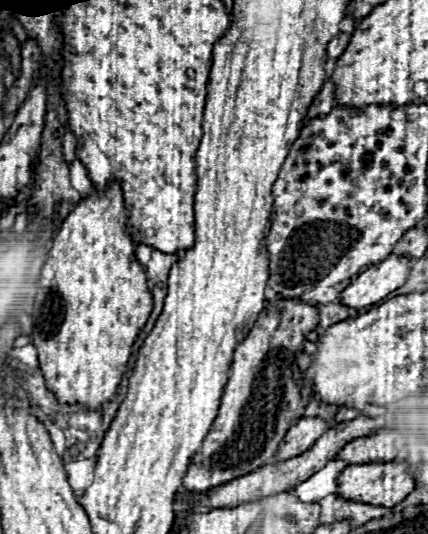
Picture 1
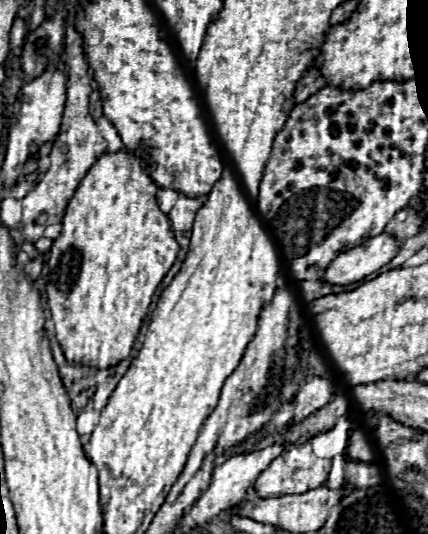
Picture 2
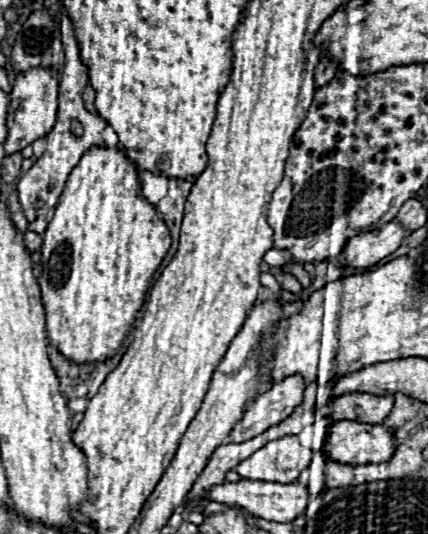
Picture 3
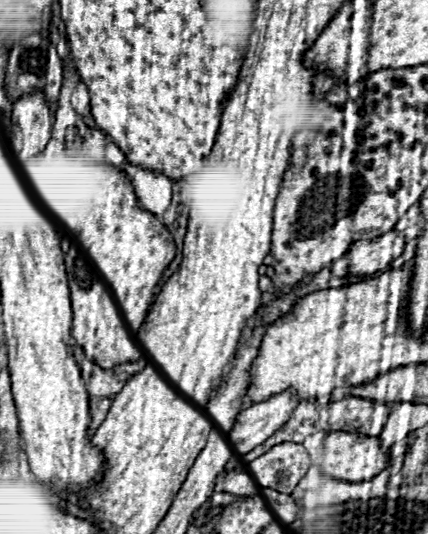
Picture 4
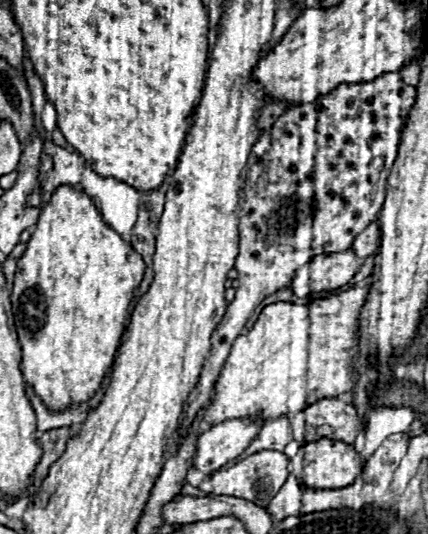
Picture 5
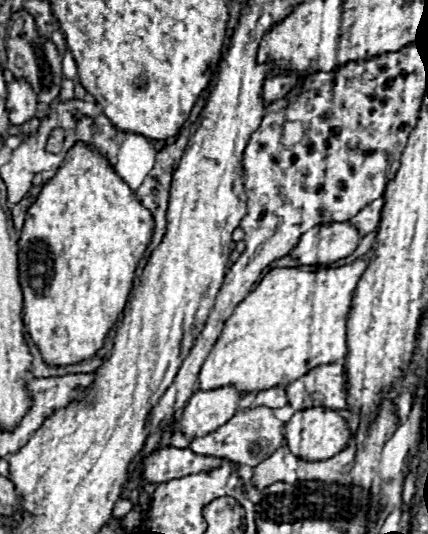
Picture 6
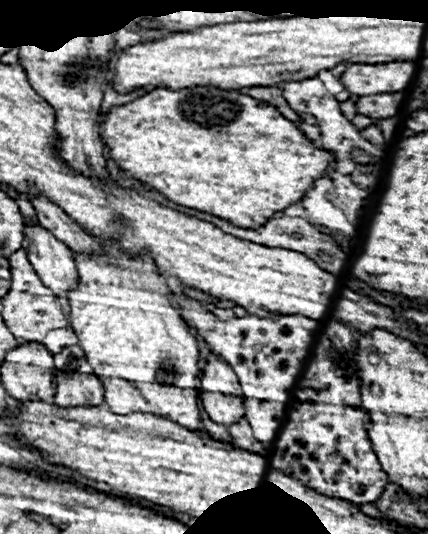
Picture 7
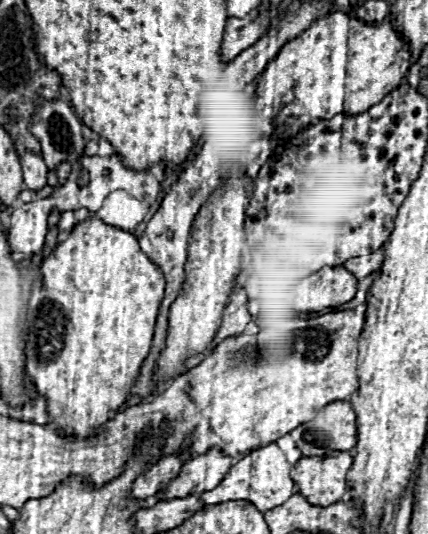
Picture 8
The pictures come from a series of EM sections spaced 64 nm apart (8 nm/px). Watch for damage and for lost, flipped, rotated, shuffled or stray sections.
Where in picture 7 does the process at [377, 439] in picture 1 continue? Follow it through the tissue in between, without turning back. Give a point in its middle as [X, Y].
[80, 388]

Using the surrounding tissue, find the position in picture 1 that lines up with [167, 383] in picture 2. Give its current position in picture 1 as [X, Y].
[155, 433]

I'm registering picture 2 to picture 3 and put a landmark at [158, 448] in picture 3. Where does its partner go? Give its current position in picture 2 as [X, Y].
[167, 462]

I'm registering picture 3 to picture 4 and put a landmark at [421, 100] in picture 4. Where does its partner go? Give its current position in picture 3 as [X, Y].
[413, 101]

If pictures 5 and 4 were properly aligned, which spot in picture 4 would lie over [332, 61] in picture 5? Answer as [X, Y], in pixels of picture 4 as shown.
[376, 48]

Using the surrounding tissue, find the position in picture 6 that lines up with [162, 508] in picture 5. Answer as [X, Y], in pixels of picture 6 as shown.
[156, 462]

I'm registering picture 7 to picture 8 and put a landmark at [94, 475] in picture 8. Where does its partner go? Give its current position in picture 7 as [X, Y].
[45, 138]

